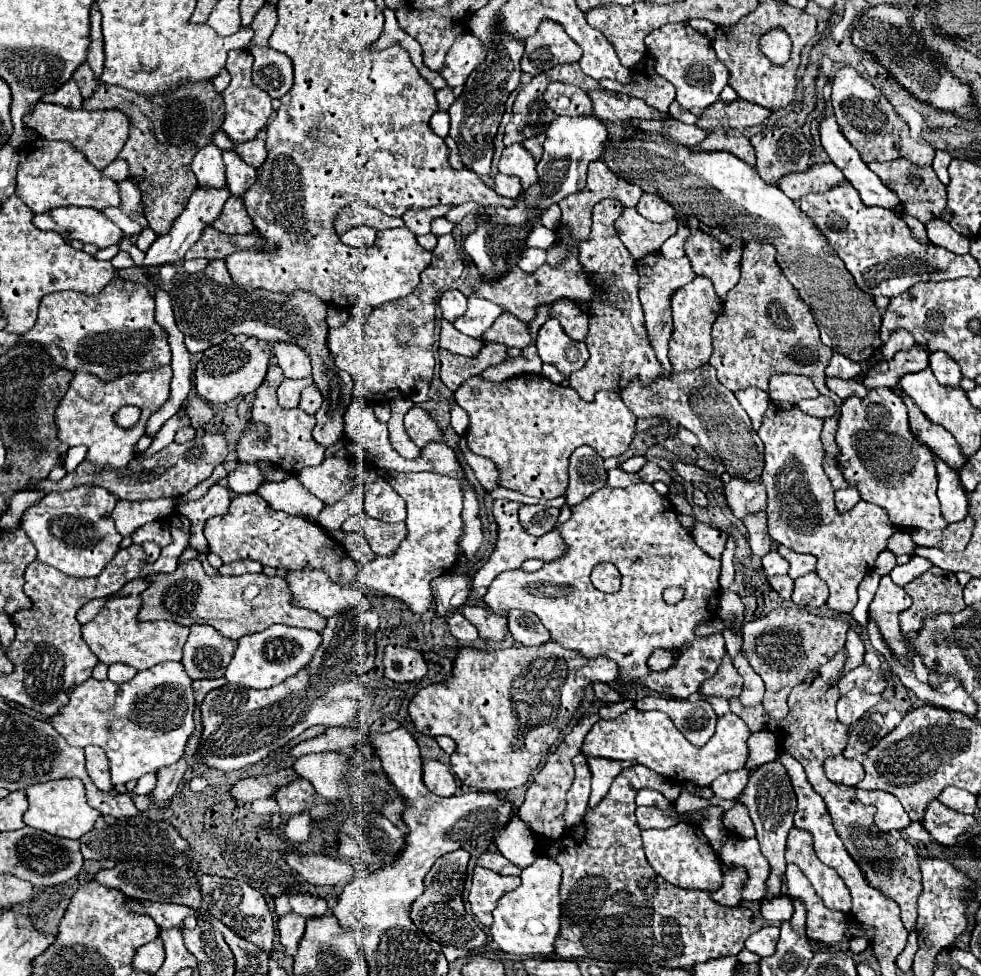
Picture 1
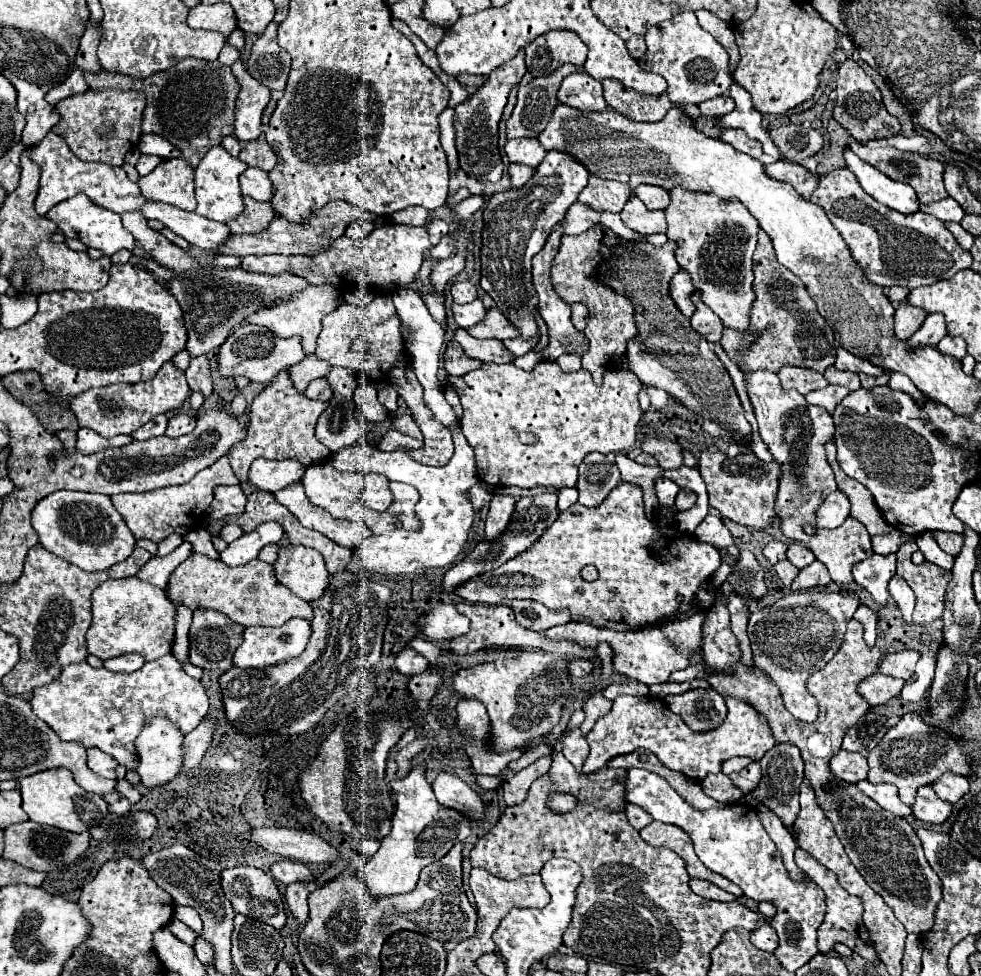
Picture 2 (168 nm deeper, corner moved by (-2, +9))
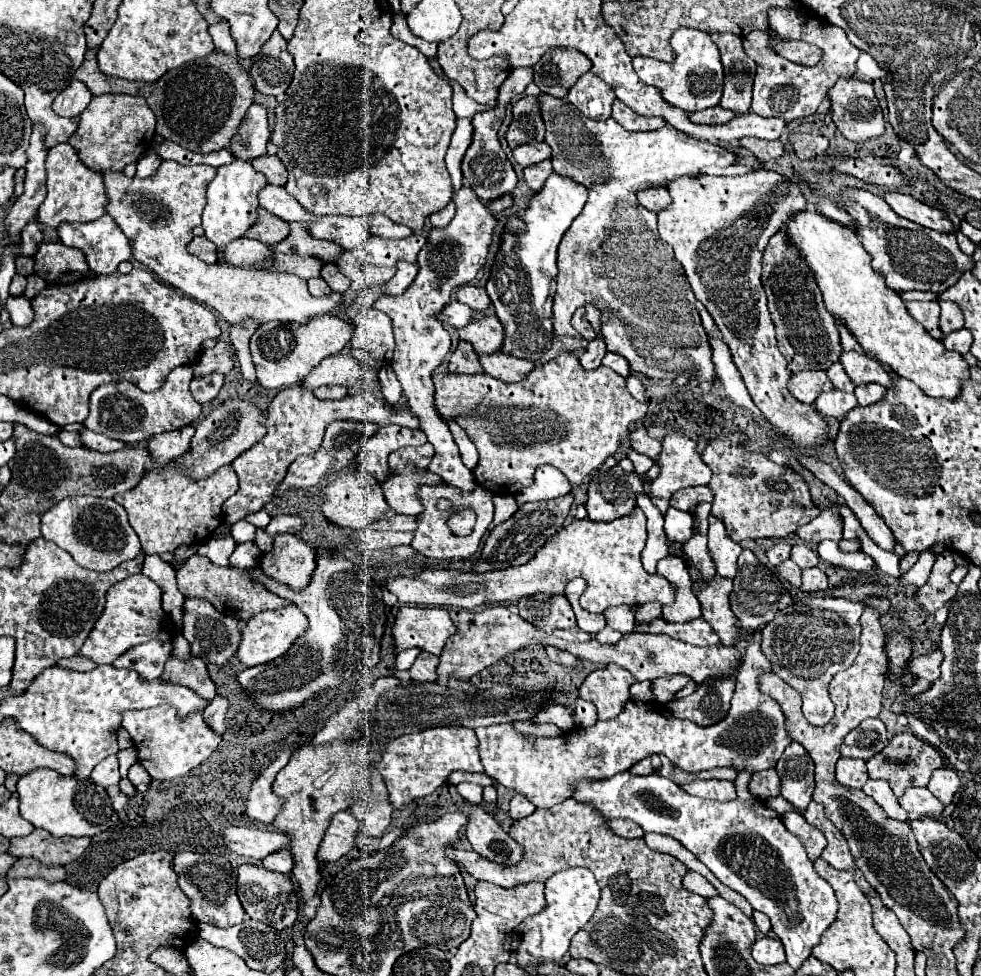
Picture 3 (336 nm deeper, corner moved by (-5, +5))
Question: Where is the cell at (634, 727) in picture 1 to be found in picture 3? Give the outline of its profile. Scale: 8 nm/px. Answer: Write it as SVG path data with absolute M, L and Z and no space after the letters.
M754 633L752 637L747 639L748 647L744 651L744 661L742 661L740 673L736 677L736 691L734 691L734 697L732 697L732 707L730 707L730 713L720 723L714 723L710 727L700 727L692 721L676 719L666 709L666 705L662 705L658 701L646 701L646 703L628 701L618 717L614 717L610 721L598 721L592 727L574 727L568 733L562 733L558 737L530 739L530 737L522 735L520 731L516 731L514 723L478 727L476 735L478 735L478 741L480 741L480 759L482 759L484 771L492 779L496 779L500 785L508 787L514 793L524 795L532 805L542 807L542 809L550 809L550 807L562 803L564 799L568 799L574 781L578 781L582 777L586 777L586 779L608 779L616 773L628 771L634 763L642 761L648 755L664 755L674 765L678 765L680 769L684 769L688 773L698 773L698 771L706 771L706 769L714 769L714 767L732 767L736 771L746 769L746 771L754 771L754 773L764 771L764 769L772 769L772 767L776 767L780 755L792 743L792 739L786 731L786 717L784 717L782 709L778 707L778 703L758 689L760 677L764 673L772 671L770 661L762 655L760 643L762 643L760 633Z

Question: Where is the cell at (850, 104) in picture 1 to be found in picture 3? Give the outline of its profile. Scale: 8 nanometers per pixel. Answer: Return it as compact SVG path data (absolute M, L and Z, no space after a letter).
M838 79L834 87L830 87L828 93L830 101L830 115L836 127L842 131L842 135L850 141L868 141L874 137L880 137L884 133L884 117L880 103L874 95L874 89L870 83L862 83L858 79Z

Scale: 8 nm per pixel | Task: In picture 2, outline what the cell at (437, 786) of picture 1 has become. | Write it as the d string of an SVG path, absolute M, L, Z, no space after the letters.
M439 771L435 781L433 781L433 791L435 791L435 797L439 803L443 803L447 807L455 807L457 811L471 815L473 819L483 817L483 801L455 773Z

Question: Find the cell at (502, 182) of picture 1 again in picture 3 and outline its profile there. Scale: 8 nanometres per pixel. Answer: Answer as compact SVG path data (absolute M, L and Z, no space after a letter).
M546 159L546 161L538 163L538 165L526 167L526 169L524 169L524 179L526 179L526 183L528 183L530 189L538 191L538 189L544 187L546 179L548 179L552 173L554 173L554 171L552 171L552 161Z

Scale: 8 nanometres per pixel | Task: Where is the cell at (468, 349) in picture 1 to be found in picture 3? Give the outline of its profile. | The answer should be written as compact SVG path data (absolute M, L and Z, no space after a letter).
M498 351L492 355L480 355L480 363L488 375L502 379L502 381L510 381L510 383L522 381L534 369L534 363L526 359L514 359Z

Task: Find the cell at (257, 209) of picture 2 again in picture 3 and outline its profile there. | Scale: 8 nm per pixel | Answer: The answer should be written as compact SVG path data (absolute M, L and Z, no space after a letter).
M262 207L258 209L256 225L246 233L248 239L256 239L256 241L262 241L266 245L276 245L282 239L286 239L286 235L290 235L288 223Z

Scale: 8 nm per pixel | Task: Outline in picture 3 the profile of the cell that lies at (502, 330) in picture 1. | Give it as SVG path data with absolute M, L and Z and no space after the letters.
M496 315L482 317L482 319L476 319L476 321L470 321L462 329L458 329L458 337L462 341L472 343L472 347L478 355L490 355L490 353L494 353L502 347L504 327L496 319Z

